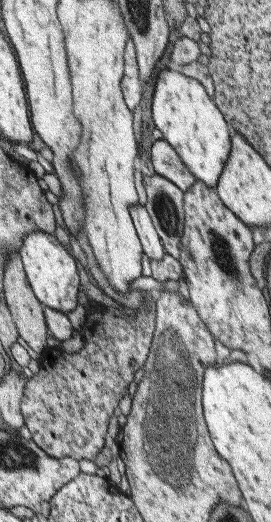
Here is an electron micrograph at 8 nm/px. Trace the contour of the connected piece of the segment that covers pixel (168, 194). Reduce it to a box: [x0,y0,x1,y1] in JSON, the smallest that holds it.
[140,174,184,259]

